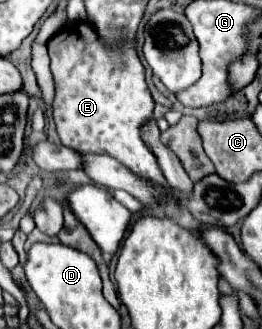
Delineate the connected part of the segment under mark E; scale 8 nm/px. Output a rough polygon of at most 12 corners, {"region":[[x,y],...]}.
{"region":[[88,23],[48,41],[62,145],[166,183],[140,125],[134,45]]}

